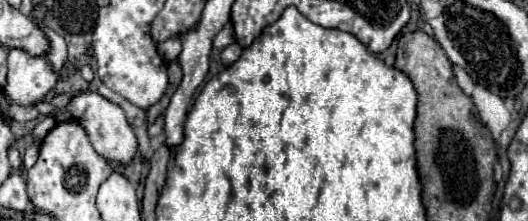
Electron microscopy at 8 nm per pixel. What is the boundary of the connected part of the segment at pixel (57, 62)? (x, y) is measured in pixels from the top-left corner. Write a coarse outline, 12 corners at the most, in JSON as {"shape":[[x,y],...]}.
{"shape":[[40,21],[38,27],[44,29],[50,39],[50,63],[52,71],[64,67],[68,53],[66,41],[58,33],[46,29]]}

